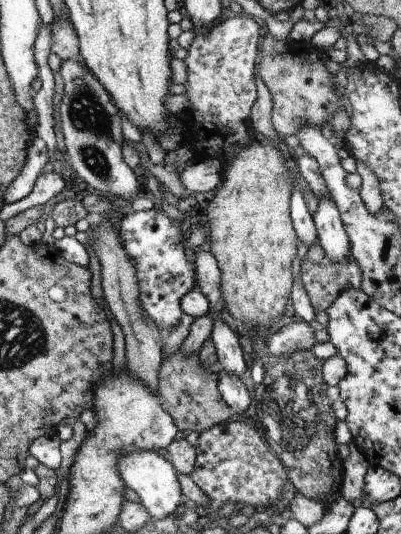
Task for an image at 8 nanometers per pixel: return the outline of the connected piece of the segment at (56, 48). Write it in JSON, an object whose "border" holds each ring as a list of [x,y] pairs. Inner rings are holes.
{"border":[[[54,16],[51,25],[51,53],[53,52],[61,62],[73,60],[75,64],[79,62],[87,72],[91,72],[85,65],[81,52],[79,51],[79,38],[77,37],[73,24],[69,22],[69,16]]]}

